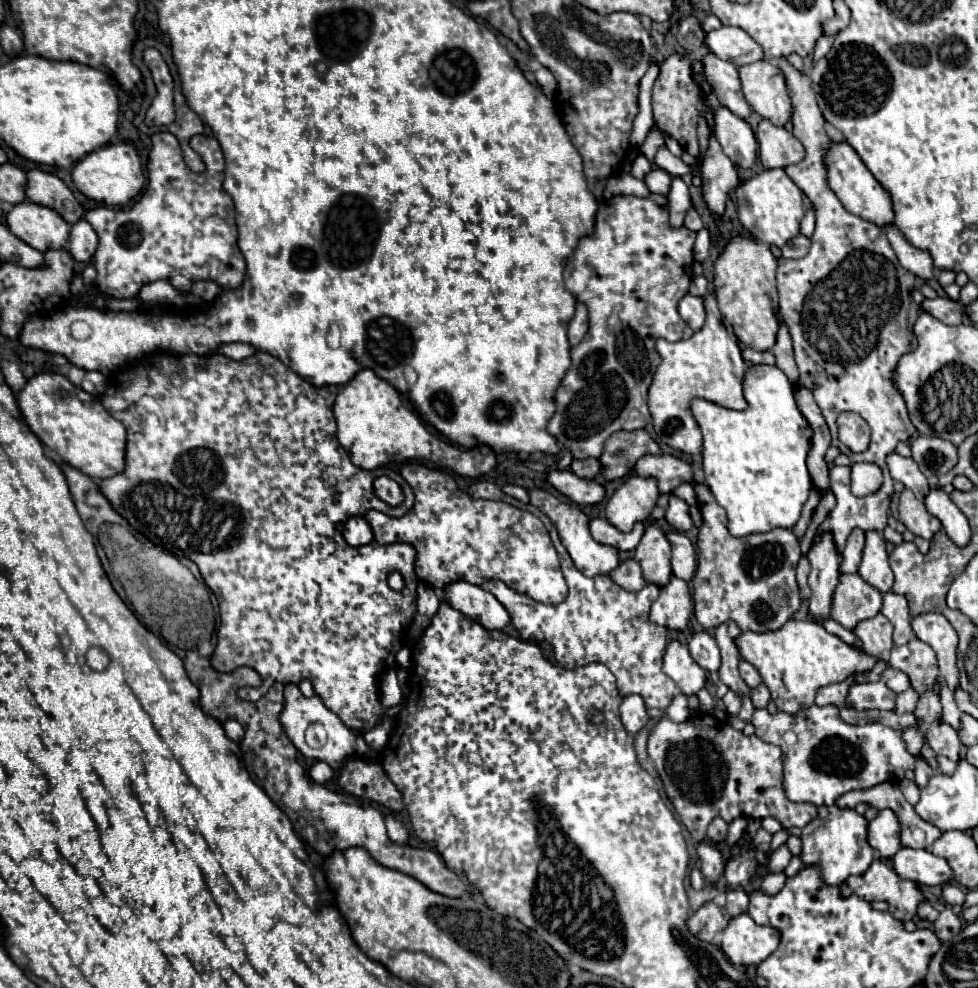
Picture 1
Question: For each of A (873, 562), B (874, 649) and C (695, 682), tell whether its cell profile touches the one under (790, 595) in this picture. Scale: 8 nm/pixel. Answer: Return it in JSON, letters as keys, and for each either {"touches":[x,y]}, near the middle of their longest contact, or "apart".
{"A":"apart","B":"apart","C":"apart"}

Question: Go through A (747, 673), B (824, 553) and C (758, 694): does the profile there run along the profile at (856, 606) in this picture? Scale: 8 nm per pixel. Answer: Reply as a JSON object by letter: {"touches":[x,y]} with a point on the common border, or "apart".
{"A":"apart","B":{"touches":[832,595]},"C":"apart"}

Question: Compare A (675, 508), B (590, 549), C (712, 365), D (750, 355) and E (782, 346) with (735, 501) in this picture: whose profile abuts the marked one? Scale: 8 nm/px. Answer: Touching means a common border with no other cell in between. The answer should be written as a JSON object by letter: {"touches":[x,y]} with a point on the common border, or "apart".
{"A":"apart","B":"apart","C":{"touches":[718,405]},"D":{"touches":[760,364]},"E":{"touches":[784,375]}}

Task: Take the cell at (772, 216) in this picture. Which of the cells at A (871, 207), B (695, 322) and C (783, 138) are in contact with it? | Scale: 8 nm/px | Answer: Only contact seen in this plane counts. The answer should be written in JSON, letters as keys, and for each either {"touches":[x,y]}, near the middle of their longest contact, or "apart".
{"A":"apart","B":"apart","C":{"touches":[775,168]}}

